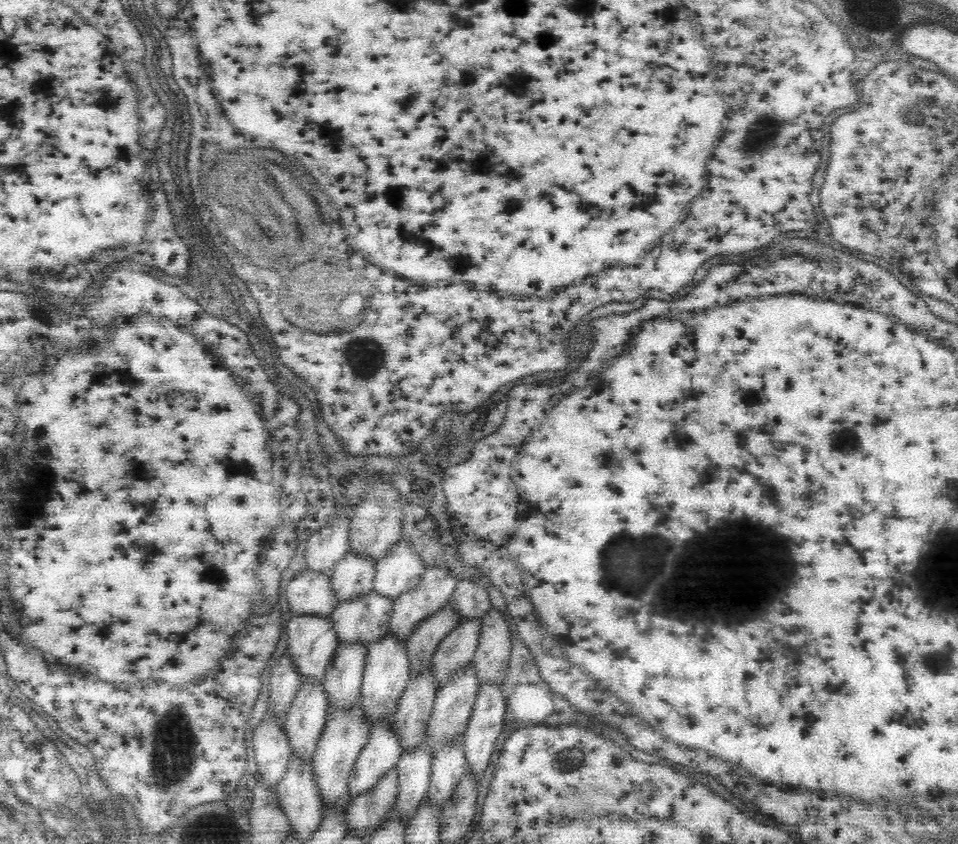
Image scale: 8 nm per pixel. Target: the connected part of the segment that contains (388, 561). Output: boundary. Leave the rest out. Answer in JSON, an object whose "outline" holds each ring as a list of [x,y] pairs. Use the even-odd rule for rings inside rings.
{"outline":[[[400,540],[391,548],[389,555],[375,566],[373,591],[393,604],[401,594],[415,591],[424,571],[418,553]]]}

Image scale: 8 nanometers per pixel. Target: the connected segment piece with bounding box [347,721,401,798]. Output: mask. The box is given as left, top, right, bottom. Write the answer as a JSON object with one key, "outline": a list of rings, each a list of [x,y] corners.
{"outline":[[[390,721],[376,723],[370,730],[368,742],[360,752],[358,760],[350,773],[347,785],[351,797],[364,796],[364,794],[373,791],[381,778],[390,770],[395,769],[400,756],[400,741],[394,735],[393,725]]]}

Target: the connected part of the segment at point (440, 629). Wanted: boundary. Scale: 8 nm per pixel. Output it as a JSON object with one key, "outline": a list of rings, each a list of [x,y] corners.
{"outline":[[[450,605],[433,614],[417,626],[405,644],[409,658],[410,678],[430,671],[434,653],[442,641],[461,623],[461,618]]]}

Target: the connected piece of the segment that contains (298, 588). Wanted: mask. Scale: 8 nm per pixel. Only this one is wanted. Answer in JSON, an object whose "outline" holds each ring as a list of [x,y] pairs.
{"outline":[[[302,569],[302,572],[289,583],[285,594],[292,617],[330,617],[338,604],[329,578],[308,569]]]}

